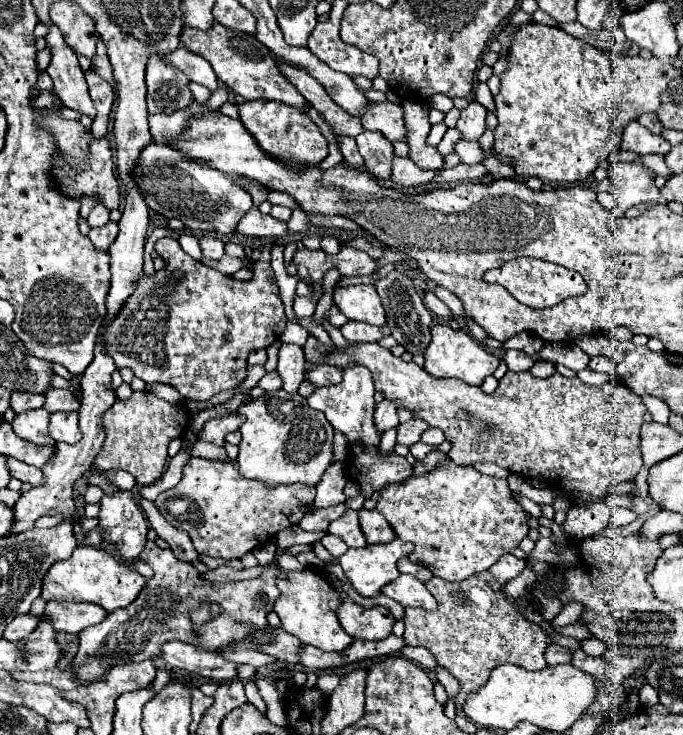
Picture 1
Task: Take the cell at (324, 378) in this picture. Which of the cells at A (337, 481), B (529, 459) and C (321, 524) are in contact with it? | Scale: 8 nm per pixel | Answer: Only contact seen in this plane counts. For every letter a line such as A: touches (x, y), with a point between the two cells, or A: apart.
A: apart
B: touches (329, 364)
C: apart

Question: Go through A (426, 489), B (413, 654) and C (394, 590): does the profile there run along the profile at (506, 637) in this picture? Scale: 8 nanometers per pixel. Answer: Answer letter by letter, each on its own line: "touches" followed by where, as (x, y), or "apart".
A: touches (472, 574)
B: touches (427, 650)
C: touches (426, 609)

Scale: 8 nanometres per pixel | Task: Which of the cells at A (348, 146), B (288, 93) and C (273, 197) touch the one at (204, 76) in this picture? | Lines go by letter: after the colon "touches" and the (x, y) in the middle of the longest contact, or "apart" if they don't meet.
A: apart
B: touches (205, 60)
C: apart

